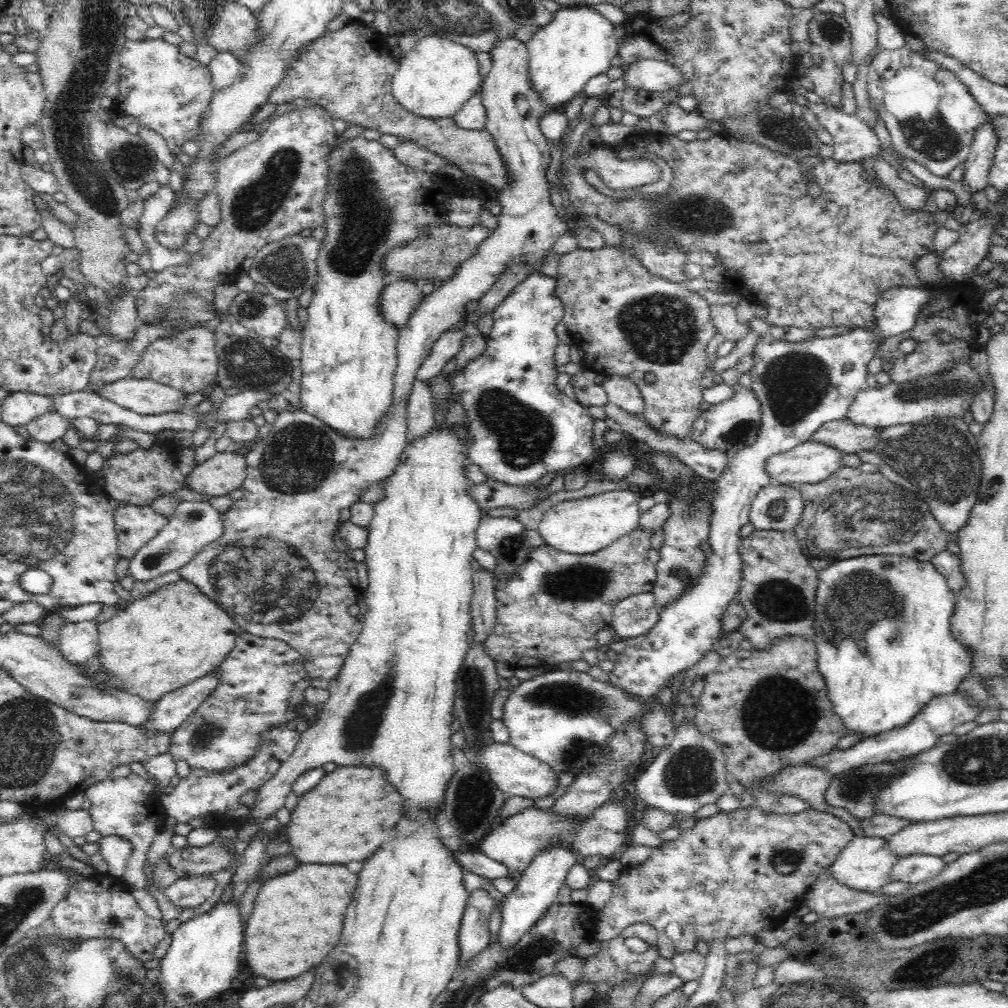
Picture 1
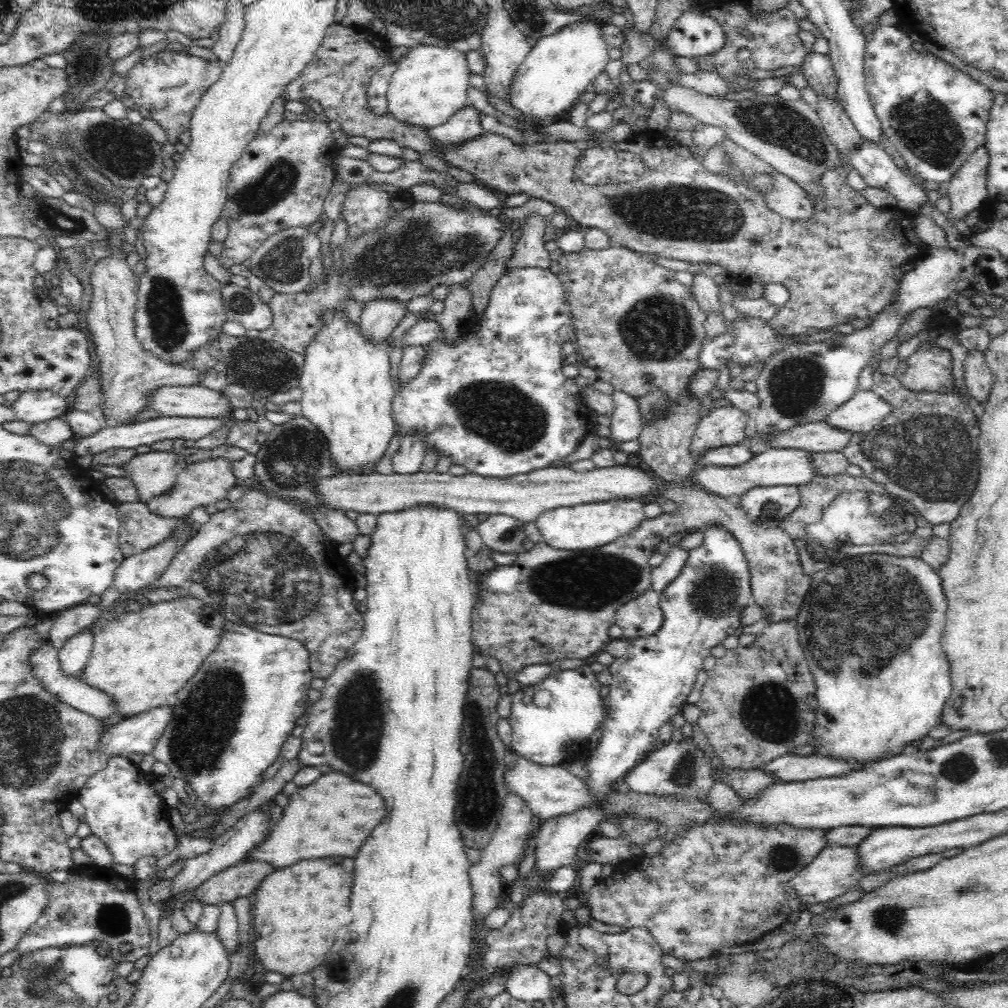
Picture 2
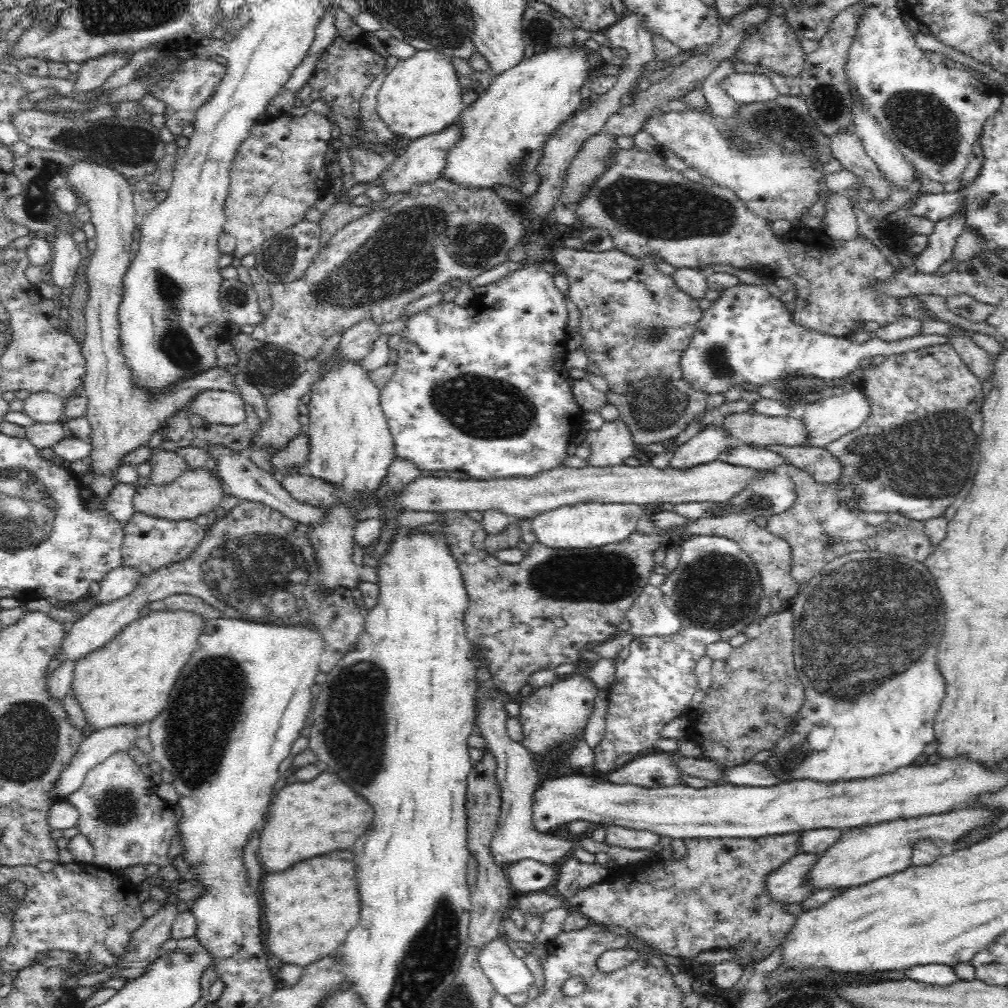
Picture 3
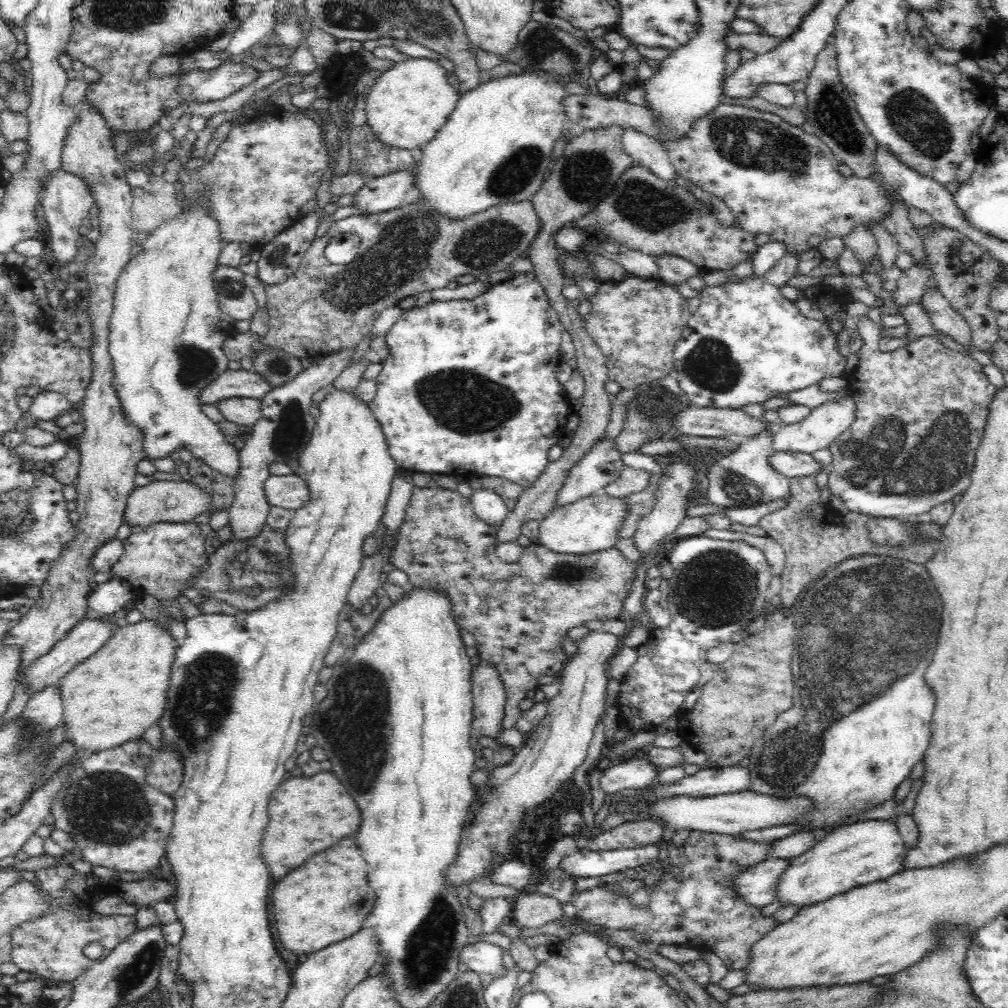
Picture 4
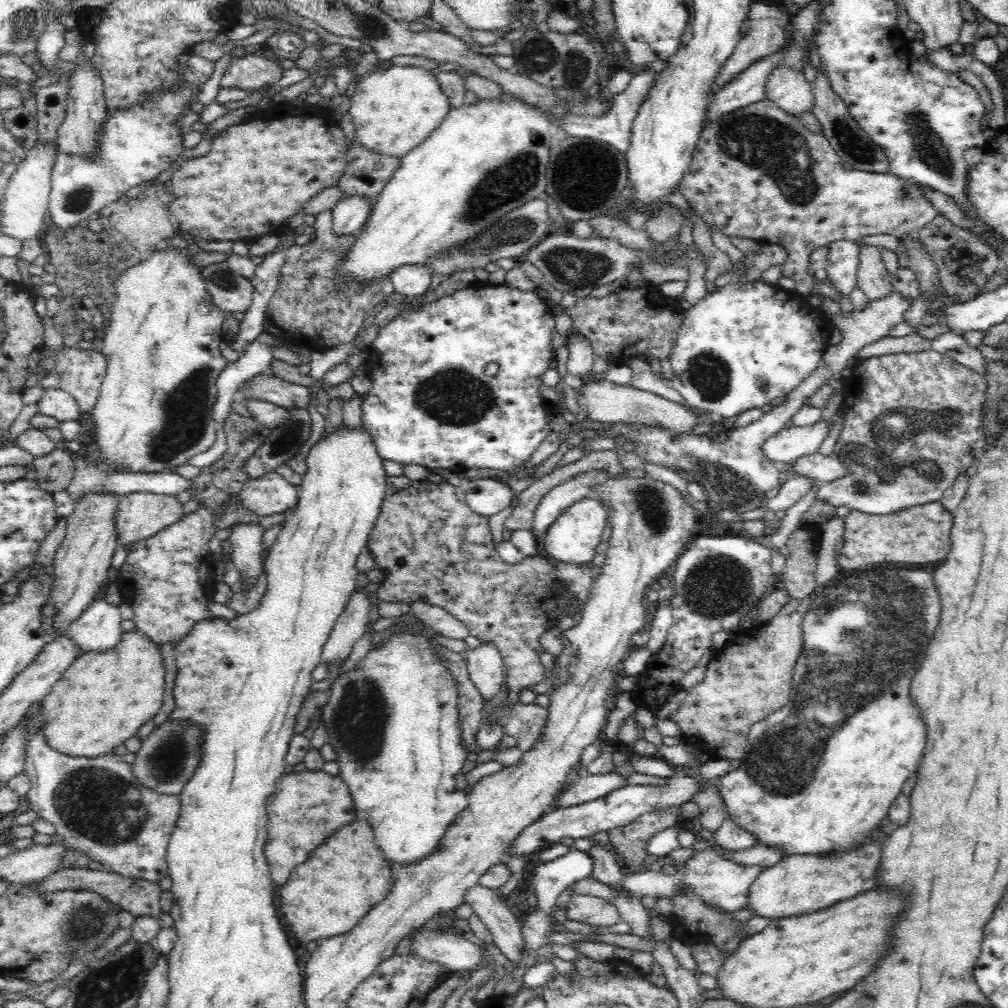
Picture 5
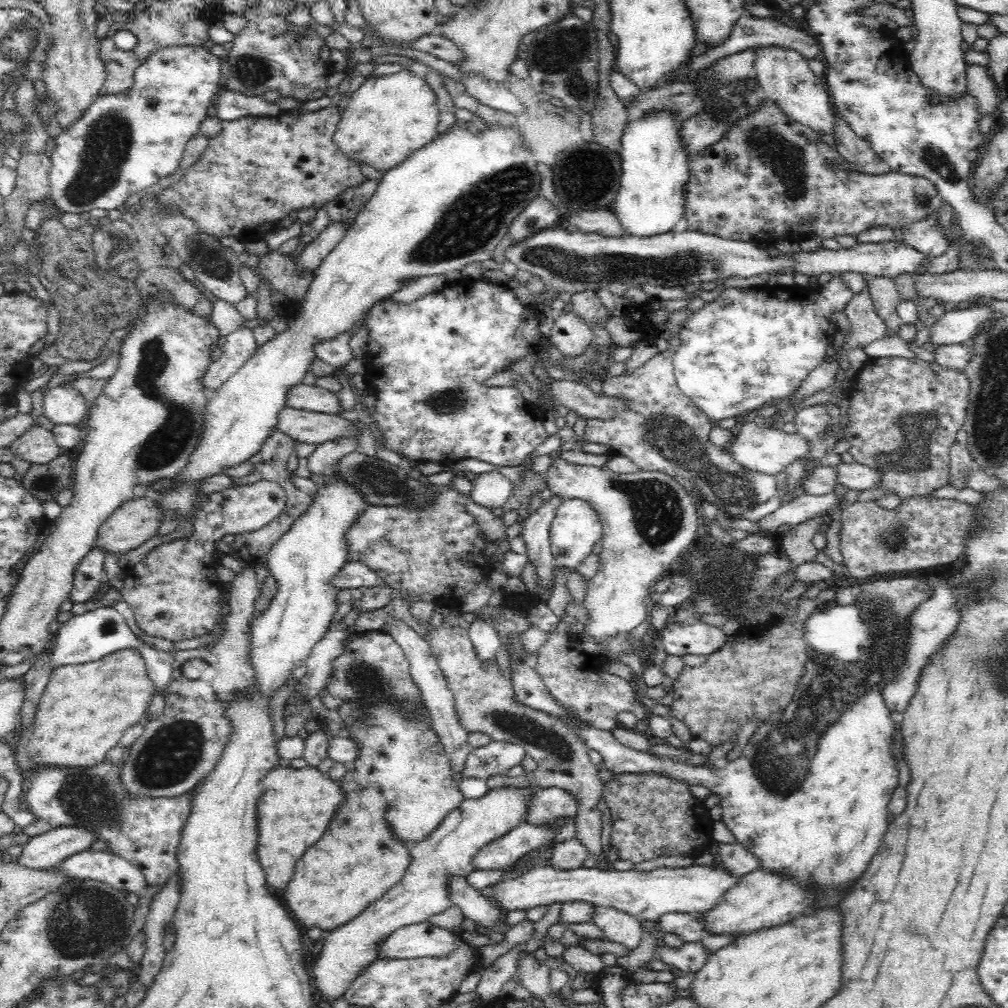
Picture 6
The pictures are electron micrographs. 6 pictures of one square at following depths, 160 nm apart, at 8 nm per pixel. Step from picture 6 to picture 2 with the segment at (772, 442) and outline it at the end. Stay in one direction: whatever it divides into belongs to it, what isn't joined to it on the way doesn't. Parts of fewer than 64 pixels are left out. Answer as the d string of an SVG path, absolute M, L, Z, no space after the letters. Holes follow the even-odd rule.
M858 388L851 400L834 410L824 422L842 431L860 434L873 430L882 420L890 418L892 412L894 408L880 399L872 389Z

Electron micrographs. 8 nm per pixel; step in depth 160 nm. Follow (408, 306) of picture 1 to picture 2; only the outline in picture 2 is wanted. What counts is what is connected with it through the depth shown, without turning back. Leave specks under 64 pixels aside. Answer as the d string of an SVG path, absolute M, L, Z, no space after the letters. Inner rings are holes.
M376 298L365 303L361 317L360 330L370 342L389 338L394 328L408 314L408 302L395 298Z

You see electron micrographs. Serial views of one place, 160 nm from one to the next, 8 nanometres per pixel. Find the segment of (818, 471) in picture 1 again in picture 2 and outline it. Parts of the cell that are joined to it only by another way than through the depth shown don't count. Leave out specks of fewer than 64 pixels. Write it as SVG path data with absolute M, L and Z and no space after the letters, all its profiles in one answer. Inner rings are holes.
M778 448L758 454L749 462L734 468L696 468L693 482L708 492L726 499L739 499L754 487L796 486L810 482L819 474L812 463L814 453L794 448Z

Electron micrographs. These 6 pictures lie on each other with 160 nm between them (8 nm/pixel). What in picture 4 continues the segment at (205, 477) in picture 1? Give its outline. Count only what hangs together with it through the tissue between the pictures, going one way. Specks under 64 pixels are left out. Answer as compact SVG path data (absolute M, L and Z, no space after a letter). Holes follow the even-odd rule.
M186 476L180 480L151 480L148 484L135 487L127 500L124 518L130 527L144 527L155 523L186 523L193 522L194 518L211 509L212 497L209 492L204 492L195 482L191 482Z

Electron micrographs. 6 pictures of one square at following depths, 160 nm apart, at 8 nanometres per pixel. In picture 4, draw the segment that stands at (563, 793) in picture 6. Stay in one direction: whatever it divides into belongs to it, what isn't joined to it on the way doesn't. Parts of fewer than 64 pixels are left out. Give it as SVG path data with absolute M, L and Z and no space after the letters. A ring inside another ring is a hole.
M622 759L611 763L599 781L605 793L614 794L620 790L649 787L656 780L658 772L656 766L648 759Z

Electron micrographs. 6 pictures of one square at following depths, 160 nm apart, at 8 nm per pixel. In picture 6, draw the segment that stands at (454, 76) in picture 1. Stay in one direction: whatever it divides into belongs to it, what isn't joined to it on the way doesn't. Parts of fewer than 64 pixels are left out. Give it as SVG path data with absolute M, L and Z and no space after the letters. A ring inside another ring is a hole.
M402 69L394 74L366 77L341 112L333 142L357 164L362 162L384 172L434 139L438 134L438 123L436 93L423 78L408 69Z

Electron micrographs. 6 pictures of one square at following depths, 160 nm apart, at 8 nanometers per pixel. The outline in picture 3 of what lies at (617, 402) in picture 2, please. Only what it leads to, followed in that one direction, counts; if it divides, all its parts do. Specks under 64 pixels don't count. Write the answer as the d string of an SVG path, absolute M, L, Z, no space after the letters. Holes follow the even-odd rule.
M618 416L615 420L605 422L604 425L593 434L591 439L592 456L588 458L588 466L606 467L624 463L628 457L632 457L635 442L628 425Z

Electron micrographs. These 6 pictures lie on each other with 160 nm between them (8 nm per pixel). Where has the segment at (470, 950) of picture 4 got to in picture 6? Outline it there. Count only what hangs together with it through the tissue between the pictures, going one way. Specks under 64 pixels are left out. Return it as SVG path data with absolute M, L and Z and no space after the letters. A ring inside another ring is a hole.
M428 920L404 926L394 932L379 951L380 959L445 957L458 948L461 938L451 931L433 926Z

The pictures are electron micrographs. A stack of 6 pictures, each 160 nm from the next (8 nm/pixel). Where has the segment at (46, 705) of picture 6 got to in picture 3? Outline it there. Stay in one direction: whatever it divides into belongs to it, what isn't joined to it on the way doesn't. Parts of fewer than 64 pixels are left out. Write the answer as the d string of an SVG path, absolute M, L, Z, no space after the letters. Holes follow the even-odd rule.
M189 610L150 611L146 616L138 617L127 624L102 648L80 658L76 663L71 688L74 689L76 700L81 704L92 730L102 730L114 724L148 725L154 720L168 704L169 694L175 688L180 672L186 667L192 654L199 649L199 636L206 620L208 618Z

